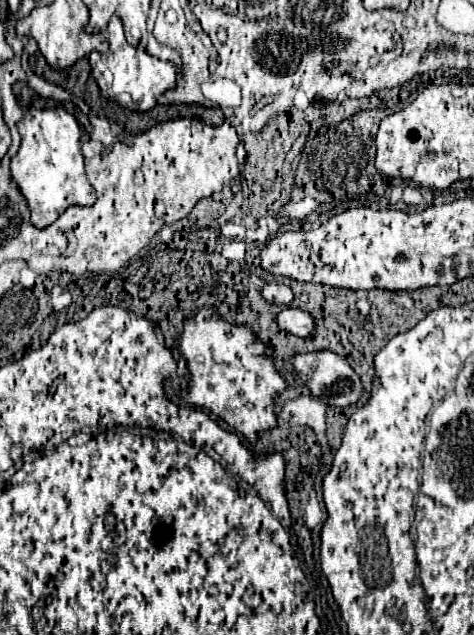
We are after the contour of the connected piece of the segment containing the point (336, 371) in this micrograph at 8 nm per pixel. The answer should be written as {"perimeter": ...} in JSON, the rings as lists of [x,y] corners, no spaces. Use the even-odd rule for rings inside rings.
{"perimeter":[[[322,349],[322,351],[312,351],[312,353],[296,353],[290,361],[292,361],[294,371],[300,377],[300,381],[320,401],[324,401],[332,407],[346,407],[360,399],[360,393],[362,393],[360,377],[354,373],[354,369],[348,365],[348,361],[344,357]]]}

